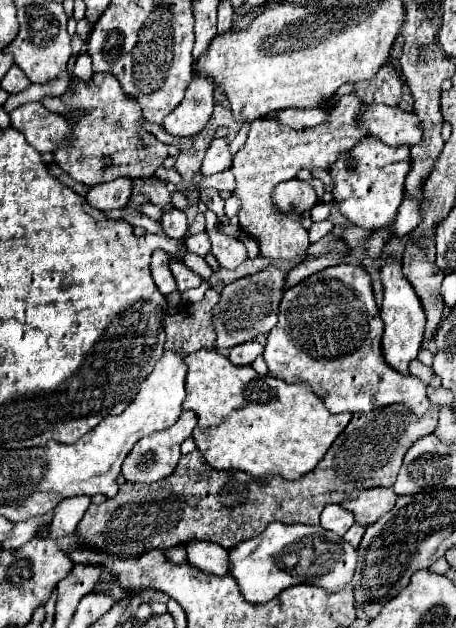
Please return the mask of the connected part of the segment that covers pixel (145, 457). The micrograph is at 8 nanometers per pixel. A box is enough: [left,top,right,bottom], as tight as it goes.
[121,411,197,483]

